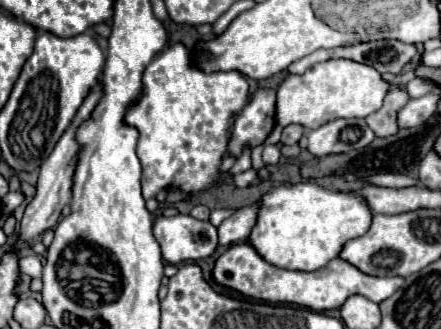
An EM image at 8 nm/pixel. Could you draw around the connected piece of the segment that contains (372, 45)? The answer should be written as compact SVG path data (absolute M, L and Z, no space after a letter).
M372 40L372 42L360 42L352 46L342 46L334 50L316 50L310 56L304 56L302 60L294 62L288 72L290 74L302 74L306 68L314 66L316 62L326 62L330 58L348 58L354 62L364 62L378 72L402 72L412 60L416 60L418 50L414 44L404 44L400 40Z

